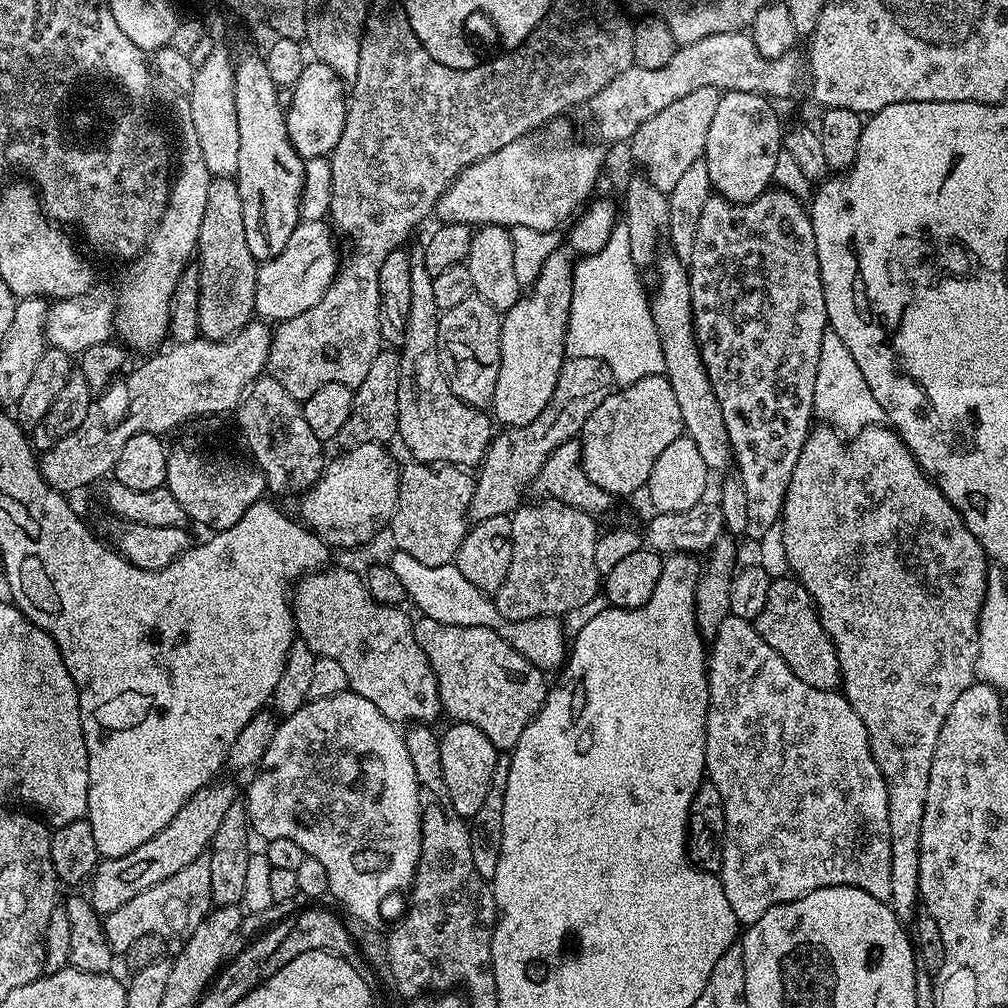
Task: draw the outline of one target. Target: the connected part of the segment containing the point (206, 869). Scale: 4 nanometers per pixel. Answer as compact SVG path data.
M202 855L190 862L190 866L182 866L178 874L170 874L170 878L158 882L148 890L143 890L142 894L135 895L130 902L119 906L116 912L105 915L102 923L108 945L113 953L120 954L131 944L138 943L143 936L187 937L208 917L213 907L210 862L207 855Z

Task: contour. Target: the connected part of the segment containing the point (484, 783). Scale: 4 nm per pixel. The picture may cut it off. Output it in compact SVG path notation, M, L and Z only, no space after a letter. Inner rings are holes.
M459 722L449 723L449 728L439 733L440 761L442 762L443 795L458 810L458 814L470 818L482 810L482 802L486 802L486 794L490 791L494 778L494 766L498 749L478 730L478 726L470 726Z

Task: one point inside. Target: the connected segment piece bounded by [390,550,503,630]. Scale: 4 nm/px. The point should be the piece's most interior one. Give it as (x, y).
(441, 592)

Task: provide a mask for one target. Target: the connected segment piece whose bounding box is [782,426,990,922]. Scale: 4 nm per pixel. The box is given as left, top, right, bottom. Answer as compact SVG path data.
M816 426L809 432L806 446L802 446L802 454L798 454L798 466L794 466L794 474L790 478L790 486L784 499L782 517L784 549L791 575L808 591L812 603L816 606L816 612L820 615L822 626L836 648L840 663L842 695L850 702L854 714L862 718L862 726L866 726L872 757L884 776L890 820L890 898L887 903L900 921L911 922L915 920L918 905L921 903L918 862L922 842L922 814L926 810L926 790L930 786L930 762L934 758L934 750L938 746L938 734L946 722L946 714L950 714L950 706L954 706L954 702L958 702L958 697L962 695L962 690L969 688L976 680L980 611L988 589L990 560L978 538L970 534L956 507L921 470L912 456L912 451L905 446L904 441L891 427L864 428L851 437L852 444L840 444L840 440L842 440L841 433L831 426Z

